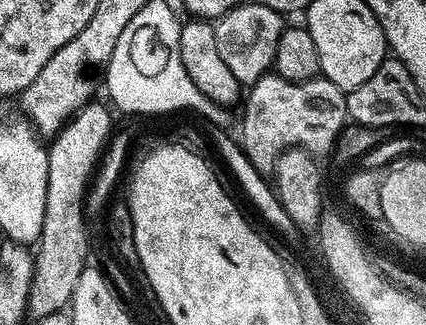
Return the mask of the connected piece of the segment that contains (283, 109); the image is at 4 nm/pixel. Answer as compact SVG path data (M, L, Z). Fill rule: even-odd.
M270 71L248 86L244 98L245 114L241 117L241 137L239 144L244 149L247 159L264 175L269 175L277 168L277 161L288 149L306 149L314 155L327 154L334 148L337 137L347 124L349 112L345 98L346 90L335 87L323 76L312 77L309 81L292 81L280 77L275 71Z

